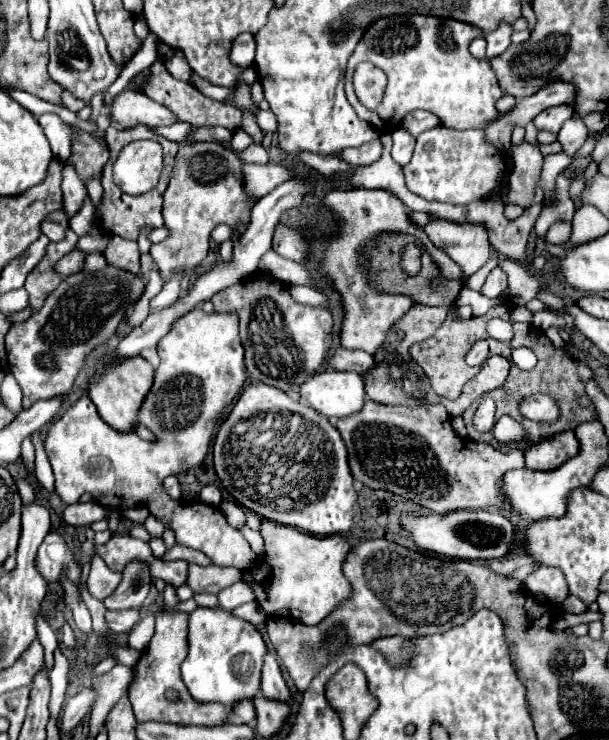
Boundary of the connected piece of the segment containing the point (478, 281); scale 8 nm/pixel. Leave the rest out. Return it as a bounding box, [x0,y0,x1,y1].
[465,258,498,290]

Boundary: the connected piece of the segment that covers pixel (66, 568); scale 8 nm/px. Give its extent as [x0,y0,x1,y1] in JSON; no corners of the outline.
[36,531,78,583]

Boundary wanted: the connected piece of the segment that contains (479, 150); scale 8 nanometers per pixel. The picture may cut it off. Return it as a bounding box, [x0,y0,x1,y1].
[404,127,504,205]

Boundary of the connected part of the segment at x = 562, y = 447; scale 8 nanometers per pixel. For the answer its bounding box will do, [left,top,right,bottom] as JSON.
[524,431,580,471]

